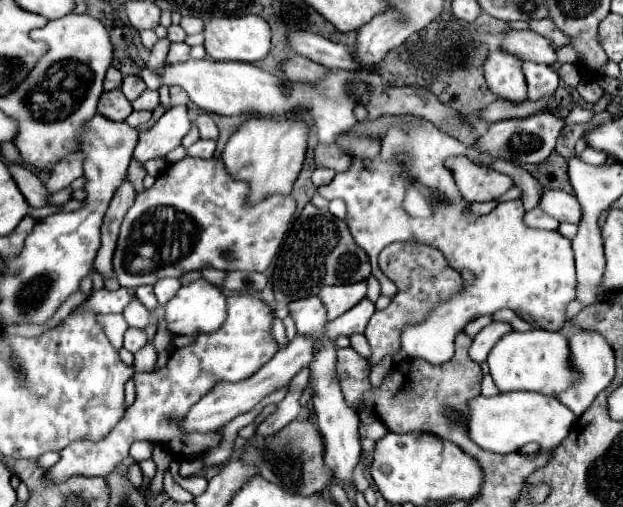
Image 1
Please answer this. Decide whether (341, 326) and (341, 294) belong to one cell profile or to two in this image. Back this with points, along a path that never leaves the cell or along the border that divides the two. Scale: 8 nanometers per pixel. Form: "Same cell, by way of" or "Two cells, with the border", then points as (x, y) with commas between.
Two cells, with the border (327, 321), (337, 319), (366, 298)

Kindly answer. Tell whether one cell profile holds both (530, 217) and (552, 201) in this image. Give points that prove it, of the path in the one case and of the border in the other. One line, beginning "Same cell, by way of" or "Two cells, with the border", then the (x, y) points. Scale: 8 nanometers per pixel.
Two cells, with the border (539, 206), (546, 213), (548, 213), (549, 216), (555, 217), (561, 223)

